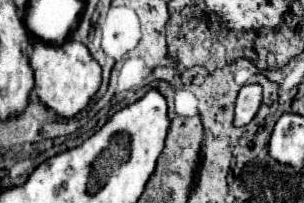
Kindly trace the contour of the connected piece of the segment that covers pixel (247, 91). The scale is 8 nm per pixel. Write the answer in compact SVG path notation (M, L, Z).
M247 84L239 90L239 96L235 100L235 114L233 114L233 126L245 126L253 120L261 106L261 86L259 84Z

